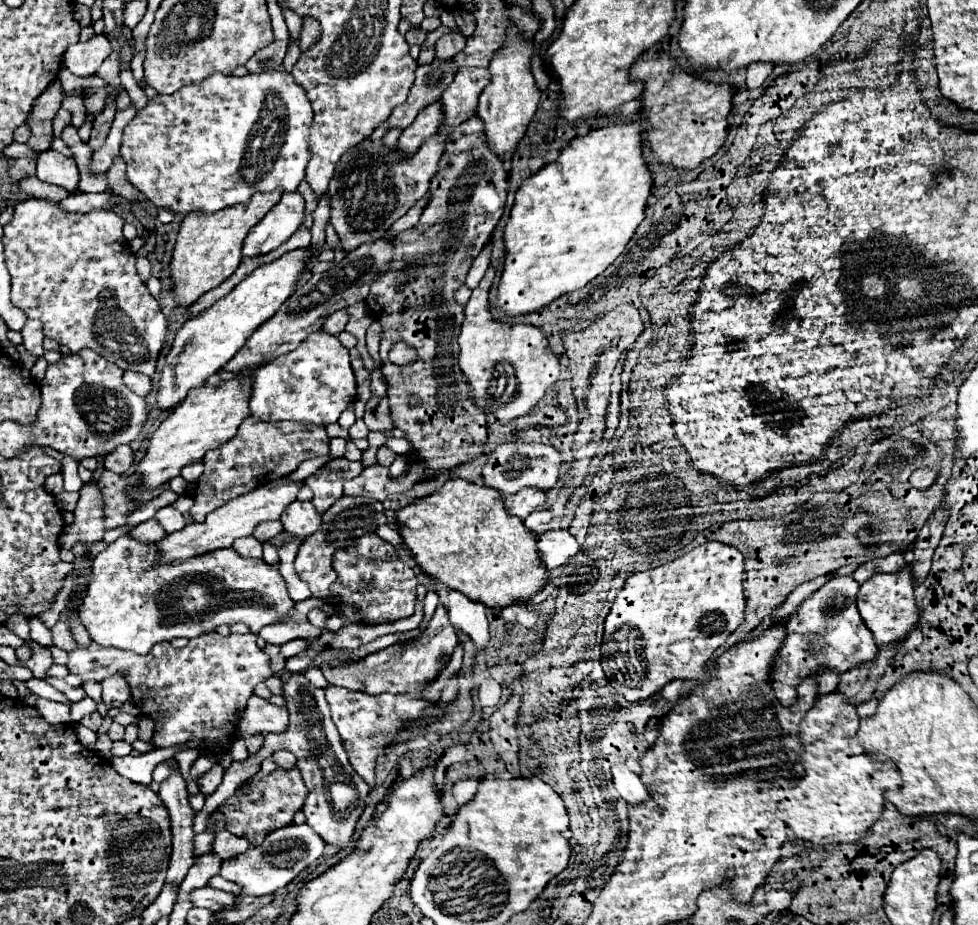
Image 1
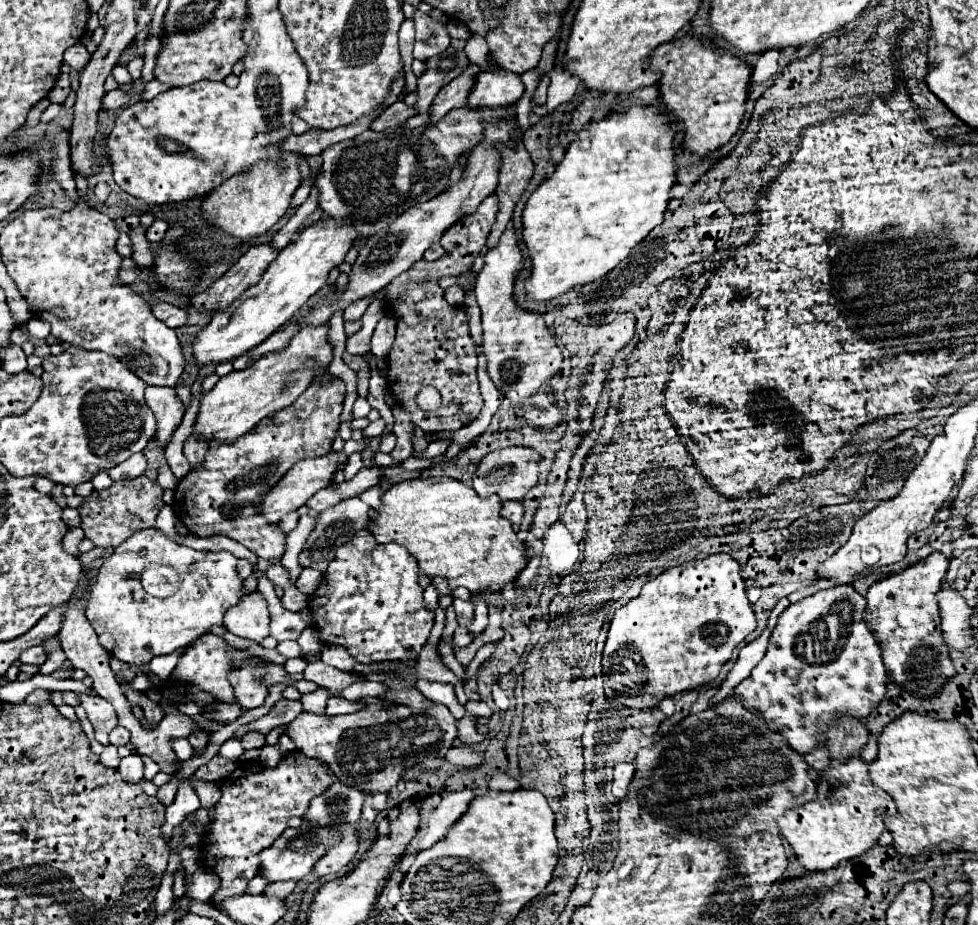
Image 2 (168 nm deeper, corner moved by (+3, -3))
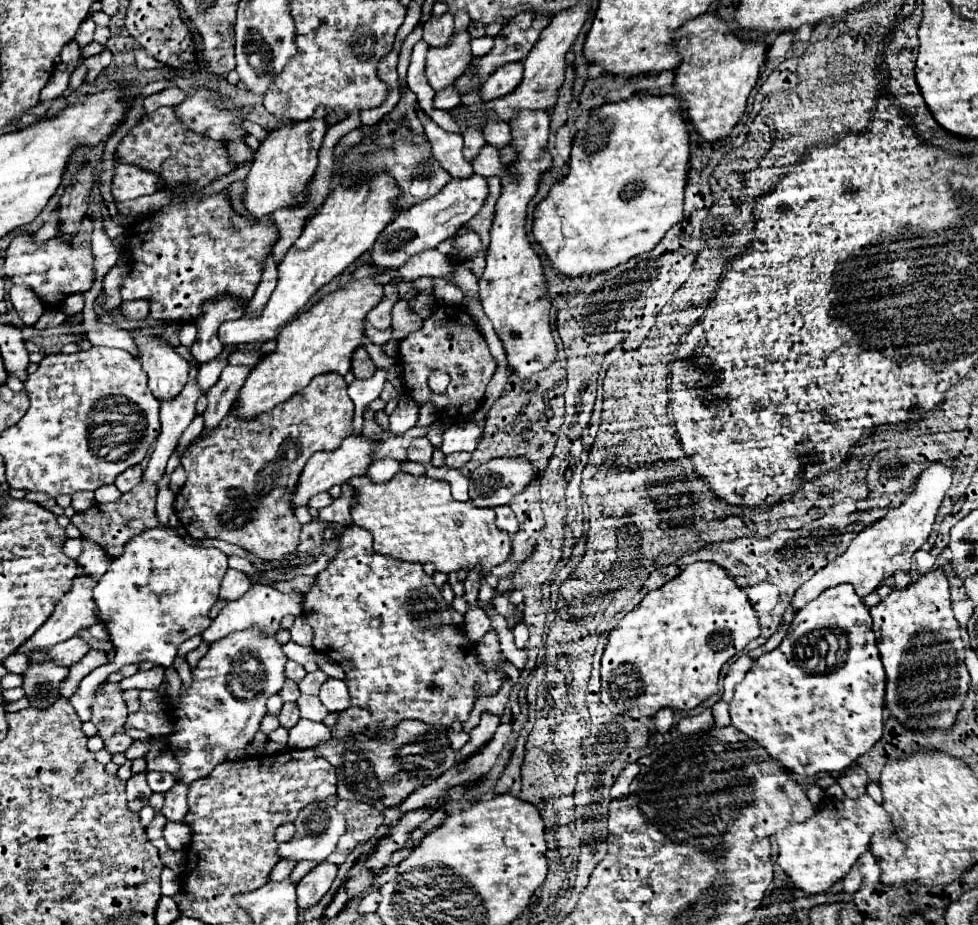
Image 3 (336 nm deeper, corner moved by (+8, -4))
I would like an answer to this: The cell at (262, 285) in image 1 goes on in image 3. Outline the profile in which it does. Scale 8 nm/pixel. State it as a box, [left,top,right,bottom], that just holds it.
[218,174,400,346]

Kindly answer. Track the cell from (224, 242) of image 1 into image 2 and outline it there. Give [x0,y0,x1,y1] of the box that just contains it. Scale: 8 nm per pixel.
[203,151,303,239]

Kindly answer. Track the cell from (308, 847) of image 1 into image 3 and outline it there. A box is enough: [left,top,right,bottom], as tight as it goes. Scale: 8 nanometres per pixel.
[278,804,346,862]

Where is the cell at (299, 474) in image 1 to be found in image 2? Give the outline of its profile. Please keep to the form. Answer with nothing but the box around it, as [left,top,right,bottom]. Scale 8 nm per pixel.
[342,436,370,456]

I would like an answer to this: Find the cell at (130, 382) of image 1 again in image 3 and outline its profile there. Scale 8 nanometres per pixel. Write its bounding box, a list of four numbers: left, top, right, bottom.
[144,380,200,482]

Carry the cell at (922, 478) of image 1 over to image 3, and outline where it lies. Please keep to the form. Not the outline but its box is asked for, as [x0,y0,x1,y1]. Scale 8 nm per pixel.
[792,460,956,610]

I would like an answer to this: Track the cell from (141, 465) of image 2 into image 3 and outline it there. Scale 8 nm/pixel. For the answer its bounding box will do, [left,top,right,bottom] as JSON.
[114,464,142,492]

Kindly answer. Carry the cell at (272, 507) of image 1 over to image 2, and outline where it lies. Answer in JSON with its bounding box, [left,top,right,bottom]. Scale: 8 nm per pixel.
[263,453,349,521]

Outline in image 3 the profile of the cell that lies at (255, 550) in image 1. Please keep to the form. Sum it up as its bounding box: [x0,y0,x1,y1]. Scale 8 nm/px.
[220,570,252,600]

